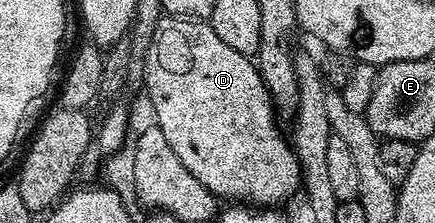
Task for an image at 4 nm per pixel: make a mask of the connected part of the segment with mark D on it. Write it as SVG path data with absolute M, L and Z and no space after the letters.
M162 17L159 25L153 34L153 40L149 42L149 50L143 56L145 62L145 91L149 94L149 103L153 106L155 126L161 130L163 137L167 137L167 145L170 151L187 165L191 177L199 181L211 194L224 197L229 201L249 201L245 199L253 198L257 205L281 205L284 199L289 199L293 194L302 190L302 171L300 161L293 150L290 140L281 136L281 131L277 128L278 116L275 114L273 100L269 98L269 91L265 88L265 83L261 80L261 72L257 70L256 62L250 56L243 53L235 53L231 45L223 45L219 33L215 33L208 22L187 19L184 17Z

